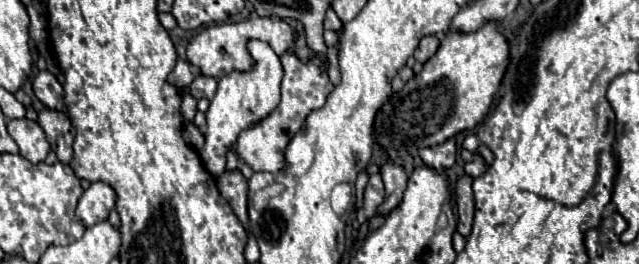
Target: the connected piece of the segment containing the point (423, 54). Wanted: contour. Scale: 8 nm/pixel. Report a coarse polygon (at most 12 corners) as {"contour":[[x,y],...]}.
{"contour":[[423,36],[415,60],[425,62],[439,46],[437,36]]}

